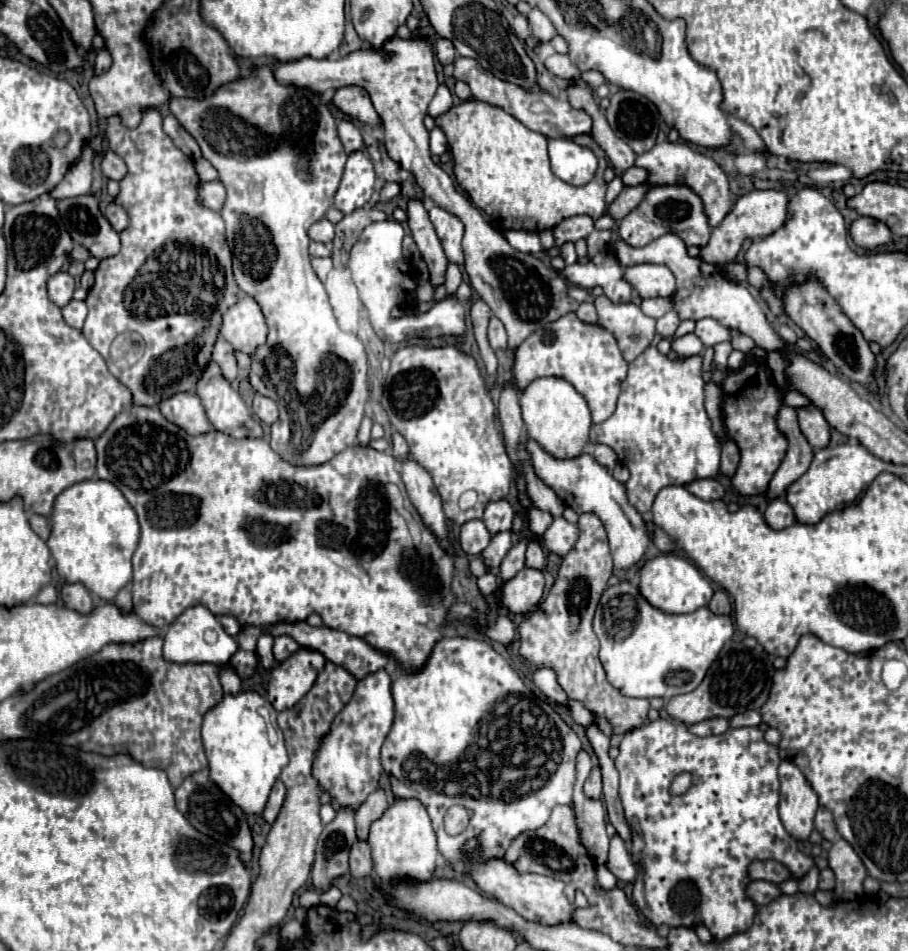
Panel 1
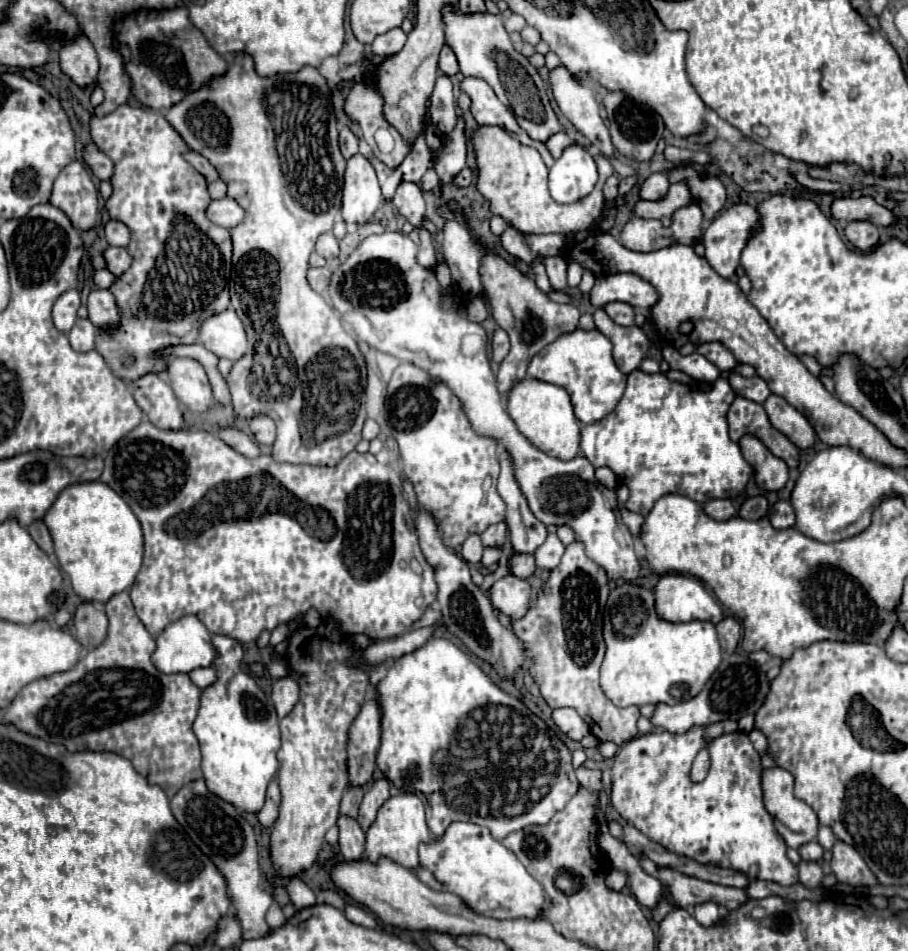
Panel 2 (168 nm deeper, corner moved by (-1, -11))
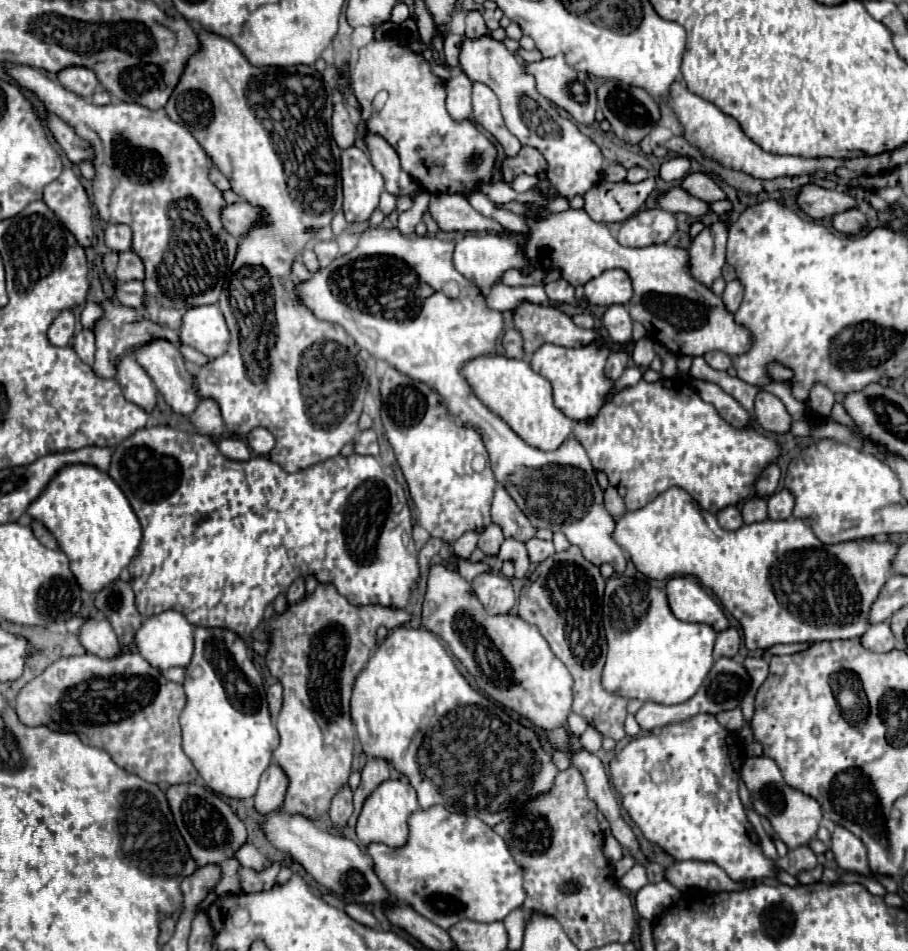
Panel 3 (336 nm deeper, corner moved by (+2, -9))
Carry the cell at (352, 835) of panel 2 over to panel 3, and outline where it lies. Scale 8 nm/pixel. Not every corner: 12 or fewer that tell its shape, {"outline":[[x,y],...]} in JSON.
{"outline":[[345,786],[331,802],[331,822],[347,826],[353,814],[353,792]]}

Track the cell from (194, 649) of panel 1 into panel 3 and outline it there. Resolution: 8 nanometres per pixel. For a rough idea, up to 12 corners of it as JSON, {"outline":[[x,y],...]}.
{"outline":[[177,610],[143,620],[139,654],[155,668],[189,666],[195,626]]}

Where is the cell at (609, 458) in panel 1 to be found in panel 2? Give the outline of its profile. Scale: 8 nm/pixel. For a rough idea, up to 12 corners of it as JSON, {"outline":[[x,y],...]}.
{"outline":[[598,468],[596,478],[602,486],[614,490],[618,478],[610,468]]}

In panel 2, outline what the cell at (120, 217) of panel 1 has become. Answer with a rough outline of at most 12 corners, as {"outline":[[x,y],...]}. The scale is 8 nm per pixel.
{"outline":[[122,222],[106,224],[110,246],[128,246],[130,230]]}

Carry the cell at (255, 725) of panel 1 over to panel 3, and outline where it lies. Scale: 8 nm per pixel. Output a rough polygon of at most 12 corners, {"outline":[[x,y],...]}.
{"outline":[[195,628],[183,750],[253,798],[279,746],[245,640]]}

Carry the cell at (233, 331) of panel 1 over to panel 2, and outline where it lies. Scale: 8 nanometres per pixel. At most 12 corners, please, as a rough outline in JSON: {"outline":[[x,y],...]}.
{"outline":[[228,308],[202,322],[200,344],[240,360],[248,348],[242,320]]}

